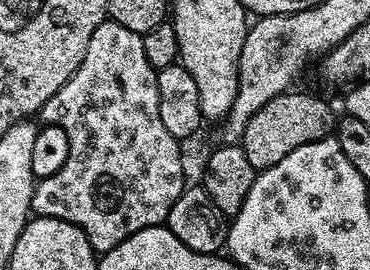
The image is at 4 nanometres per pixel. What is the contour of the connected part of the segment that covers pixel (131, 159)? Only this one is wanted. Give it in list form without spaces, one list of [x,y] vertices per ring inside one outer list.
[[[107,18],[102,21],[100,26],[96,26],[92,38],[88,41],[88,50],[84,54],[84,62],[80,62],[76,74],[72,74],[72,78],[68,78],[68,82],[64,82],[64,86],[60,86],[60,90],[56,90],[56,94],[52,94],[52,98],[48,98],[48,102],[44,102],[42,107],[41,123],[43,125],[59,124],[68,134],[68,142],[71,147],[68,154],[68,165],[75,168],[76,171],[82,172],[82,176],[70,176],[71,169],[64,167],[55,176],[39,179],[36,184],[36,195],[32,198],[31,213],[34,216],[60,218],[64,222],[72,222],[77,228],[84,230],[84,234],[95,253],[101,254],[120,246],[120,242],[124,242],[124,238],[136,234],[136,230],[144,230],[148,226],[156,226],[157,224],[165,225],[168,210],[172,210],[176,198],[180,198],[180,194],[188,186],[186,172],[182,169],[182,152],[178,149],[181,148],[180,141],[172,134],[168,134],[168,130],[164,130],[164,122],[160,119],[160,94],[156,90],[157,77],[157,71],[144,55],[142,33],[128,30],[128,26],[120,26],[114,20]]]

